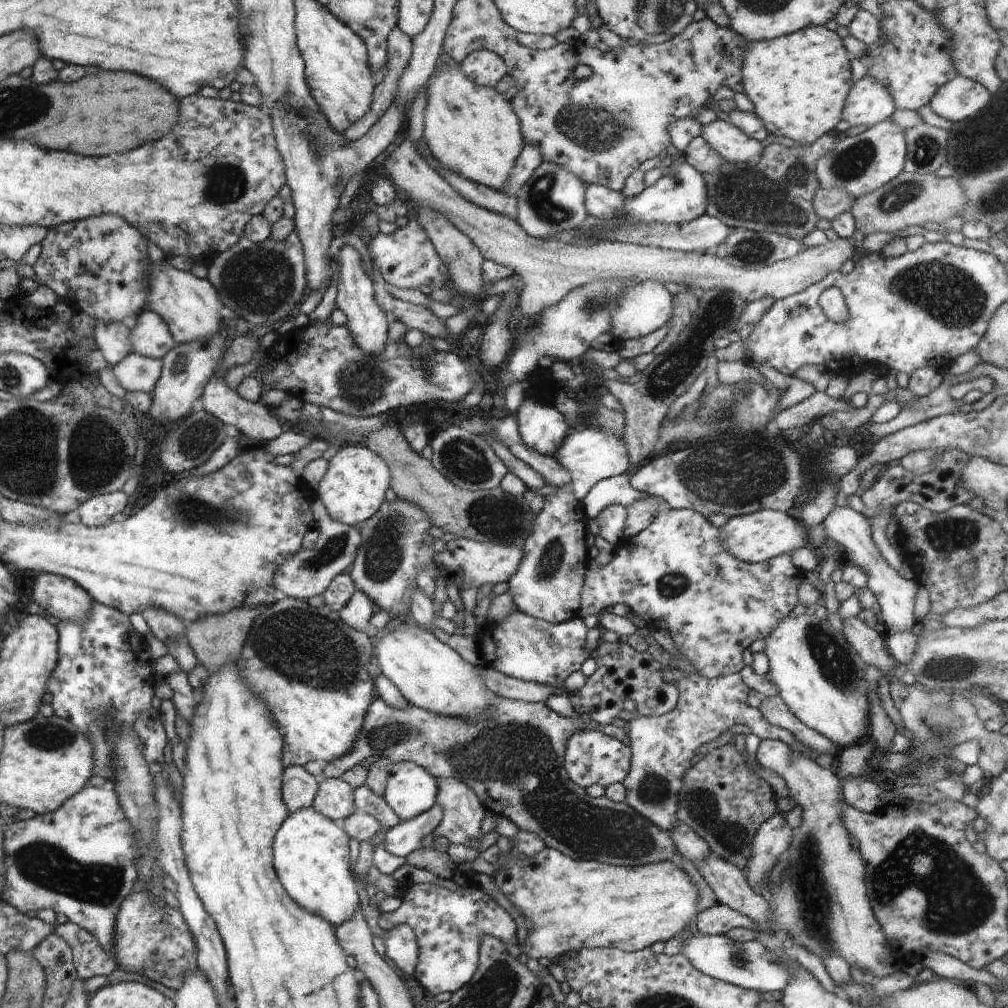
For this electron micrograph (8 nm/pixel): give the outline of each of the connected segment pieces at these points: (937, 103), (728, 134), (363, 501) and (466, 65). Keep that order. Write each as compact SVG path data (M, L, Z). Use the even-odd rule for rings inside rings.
M956 75L938 88L929 103L938 116L957 124L982 110L990 97L991 92L982 84L968 77Z
M721 119L703 126L701 136L730 162L755 163L763 151L760 141L746 136L737 126Z
M350 443L344 444L329 461L316 491L332 520L354 527L363 524L382 506L390 483L391 476L384 459L360 443Z
M482 49L470 53L460 64L462 72L477 85L495 88L496 83L507 74L505 62L496 53Z

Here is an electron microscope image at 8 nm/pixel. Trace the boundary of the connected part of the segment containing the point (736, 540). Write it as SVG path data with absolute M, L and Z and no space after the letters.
M760 509L731 517L727 524L719 528L719 533L723 540L723 547L744 562L761 563L778 555L792 556L797 549L811 547L806 526L787 513L772 509Z

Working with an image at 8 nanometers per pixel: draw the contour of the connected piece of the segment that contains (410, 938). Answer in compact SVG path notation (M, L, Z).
M399 924L386 931L383 942L389 960L404 974L413 975L418 962L418 943L414 931L407 924Z

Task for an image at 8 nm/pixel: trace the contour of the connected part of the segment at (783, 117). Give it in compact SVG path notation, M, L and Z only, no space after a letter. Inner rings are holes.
M810 25L809 27L801 28L792 34L775 38L767 41L746 41L744 62L742 67L743 92L754 104L754 112L762 119L764 126L769 134L786 136L803 147L810 146L814 141L817 141L822 135L831 133L834 134L836 124L843 119L842 111L844 110L845 100L852 88L852 73L850 68L851 56L844 46L843 40L836 31L831 31L824 25Z

